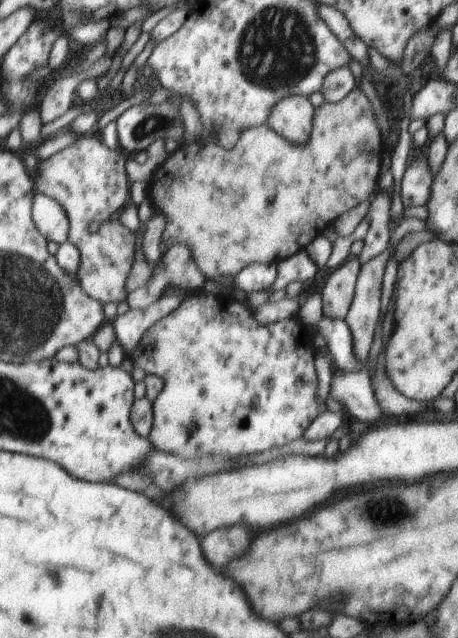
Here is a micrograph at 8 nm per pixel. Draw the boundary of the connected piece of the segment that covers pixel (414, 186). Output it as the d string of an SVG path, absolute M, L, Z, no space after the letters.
M417 152L418 159L406 168L401 186L400 199L404 207L426 205L434 189L434 179L428 163L428 154Z

